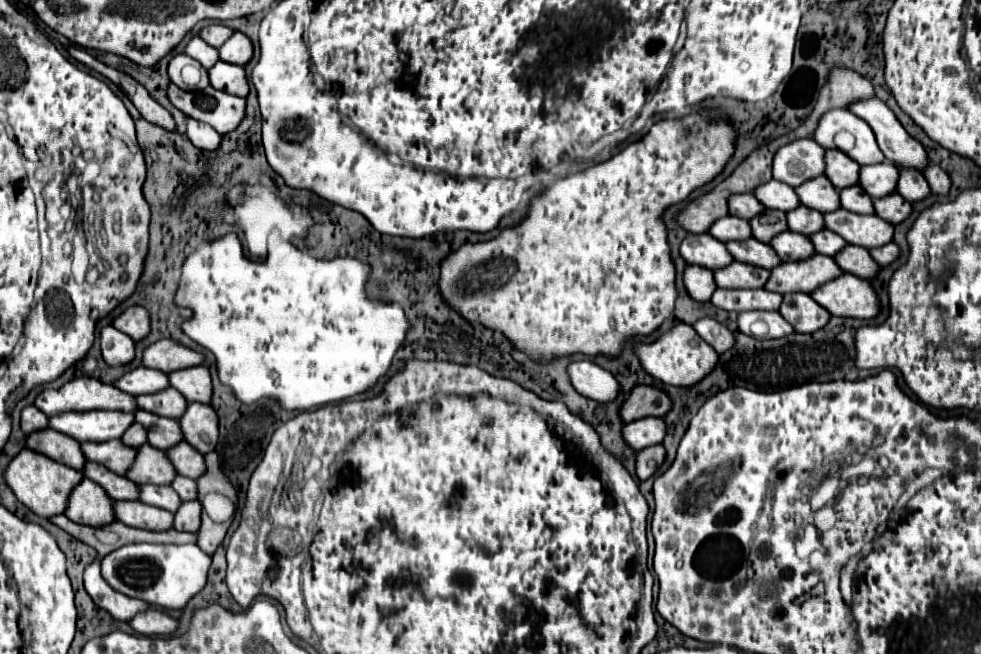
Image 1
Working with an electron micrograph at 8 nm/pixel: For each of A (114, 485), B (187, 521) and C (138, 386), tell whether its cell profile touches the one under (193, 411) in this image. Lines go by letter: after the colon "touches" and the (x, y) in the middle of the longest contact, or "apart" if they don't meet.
A: apart
B: apart
C: apart

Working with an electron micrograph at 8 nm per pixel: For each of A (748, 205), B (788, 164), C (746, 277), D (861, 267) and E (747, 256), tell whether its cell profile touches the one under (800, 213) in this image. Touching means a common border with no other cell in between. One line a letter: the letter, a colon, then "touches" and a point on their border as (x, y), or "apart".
A: apart
B: apart
C: apart
D: apart
E: apart

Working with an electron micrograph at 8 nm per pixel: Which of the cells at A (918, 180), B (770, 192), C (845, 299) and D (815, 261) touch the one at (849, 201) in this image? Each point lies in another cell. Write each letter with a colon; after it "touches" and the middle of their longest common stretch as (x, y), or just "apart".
A: apart
B: apart
C: apart
D: apart

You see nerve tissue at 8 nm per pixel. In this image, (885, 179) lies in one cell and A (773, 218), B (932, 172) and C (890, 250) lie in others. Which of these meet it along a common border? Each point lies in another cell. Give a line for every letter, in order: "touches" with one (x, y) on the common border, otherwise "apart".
A: apart
B: apart
C: apart

